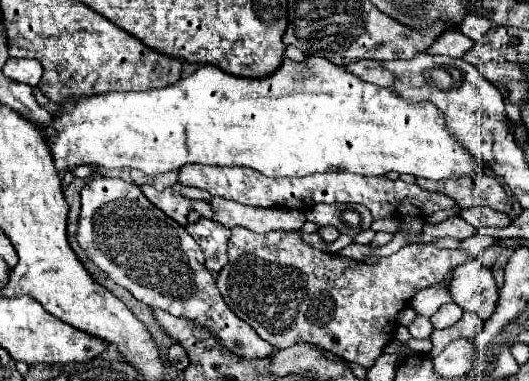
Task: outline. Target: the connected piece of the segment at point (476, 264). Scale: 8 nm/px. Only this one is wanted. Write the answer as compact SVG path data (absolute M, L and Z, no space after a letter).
M469 259L453 269L449 293L461 309L475 311L483 321L495 311L499 299L493 273L479 259Z

